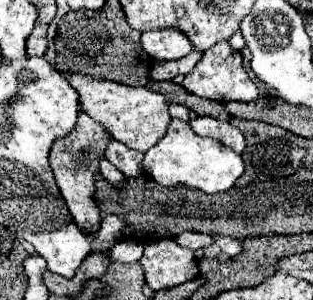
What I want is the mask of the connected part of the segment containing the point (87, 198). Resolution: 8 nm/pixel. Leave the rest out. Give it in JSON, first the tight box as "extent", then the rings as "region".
{"extent":[50,113,112,235],"region":[[[80,113],[72,133],[58,139],[50,151],[50,165],[54,171],[56,183],[60,187],[60,193],[74,221],[88,235],[94,235],[100,229],[100,209],[94,203],[94,177],[100,171],[100,159],[104,157],[104,149],[110,141],[112,141],[110,133],[96,119],[92,119],[86,113]]]}

